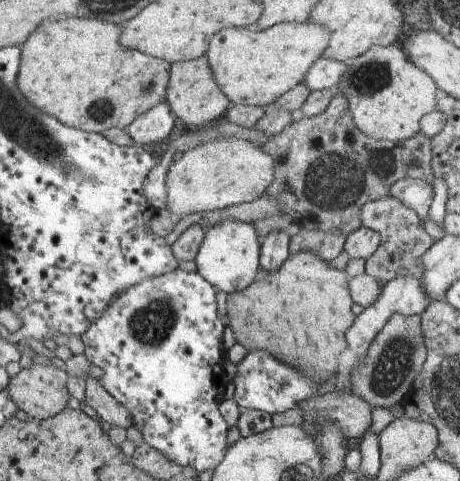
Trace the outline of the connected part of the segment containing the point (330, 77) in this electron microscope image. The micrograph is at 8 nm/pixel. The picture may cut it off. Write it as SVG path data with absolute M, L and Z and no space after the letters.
M320 58L311 68L304 83L312 92L318 90L337 90L342 78L347 74L349 65L334 58Z

